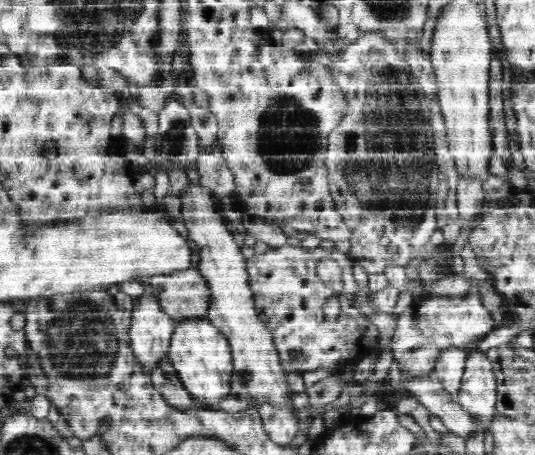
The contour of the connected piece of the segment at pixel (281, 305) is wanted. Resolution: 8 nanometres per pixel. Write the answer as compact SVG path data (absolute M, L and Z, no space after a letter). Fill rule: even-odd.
M300 244L290 246L264 246L255 250L252 256L244 258L249 285L254 298L253 314L264 325L272 336L273 348L277 358L280 358L280 371L284 377L285 386L294 393L305 392L303 374L322 370L322 368L346 368L346 364L356 364L366 357L372 357L378 350L380 329L372 323L369 312L360 318L358 308L353 301L362 294L360 284L354 278L354 262L342 250L326 250L326 248L304 248ZM320 258L334 258L340 262L344 272L344 292L338 304L338 318L324 316L326 300L332 300L340 294L326 286L316 274L316 264Z

